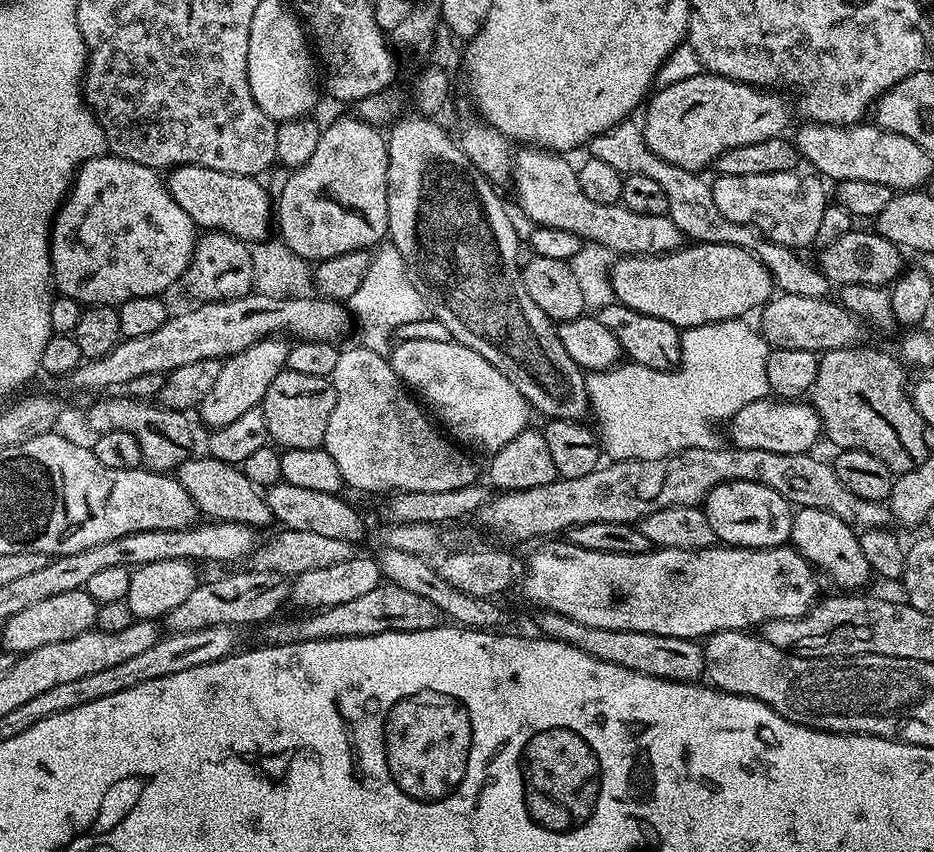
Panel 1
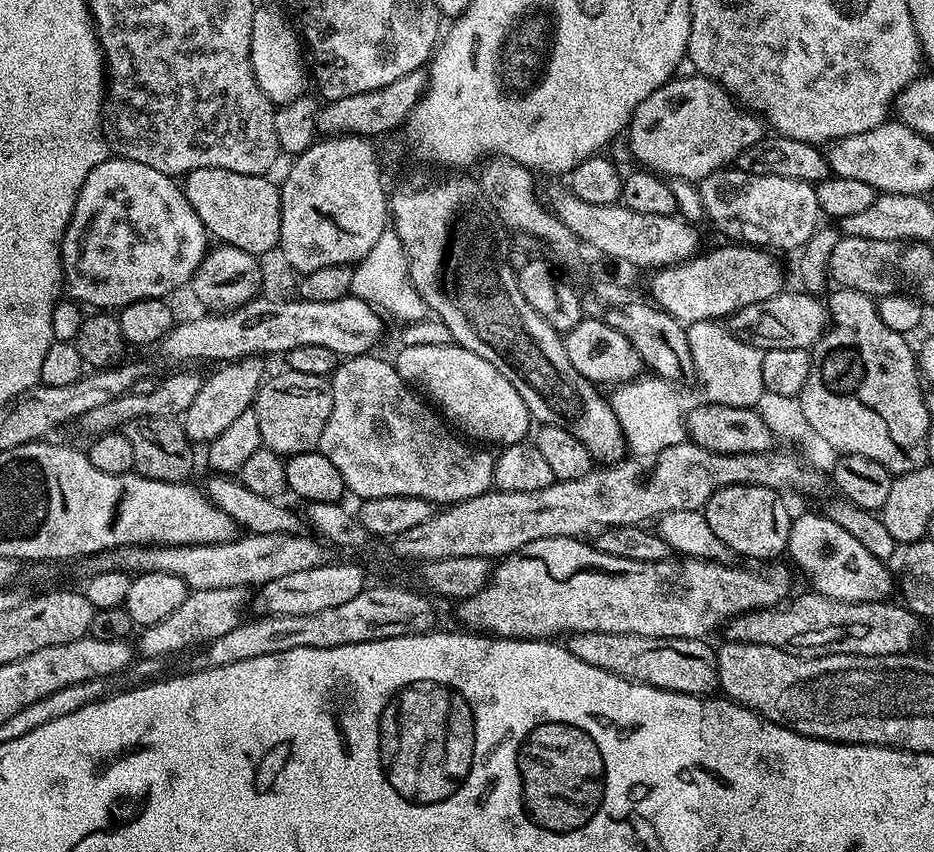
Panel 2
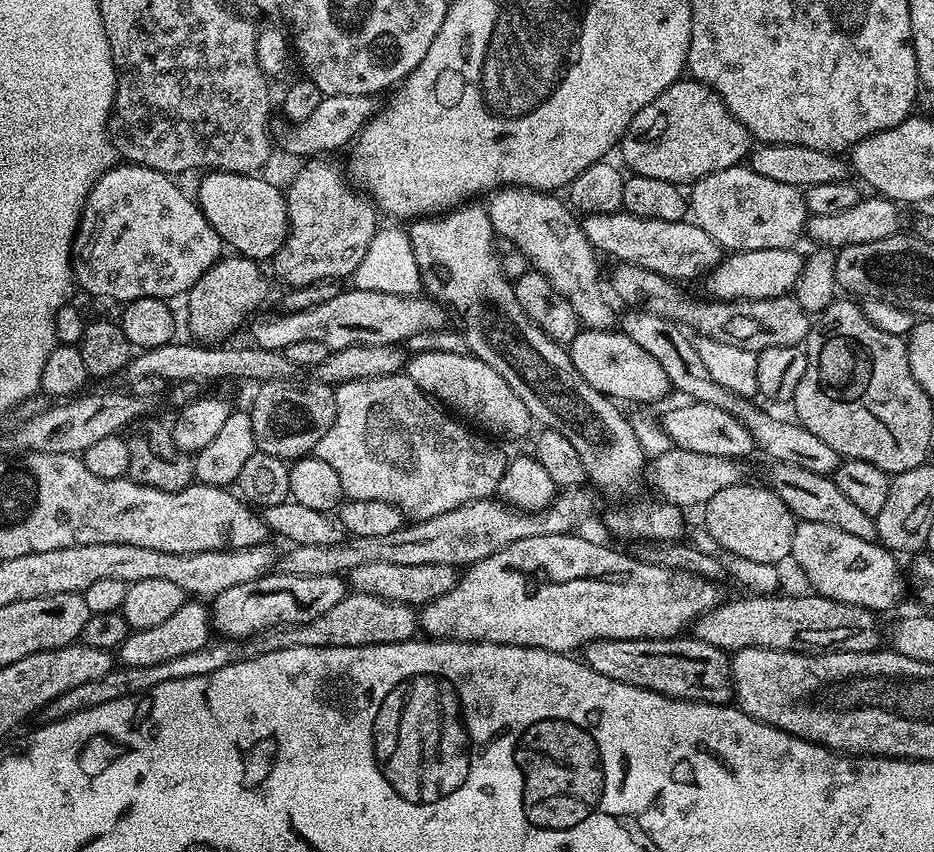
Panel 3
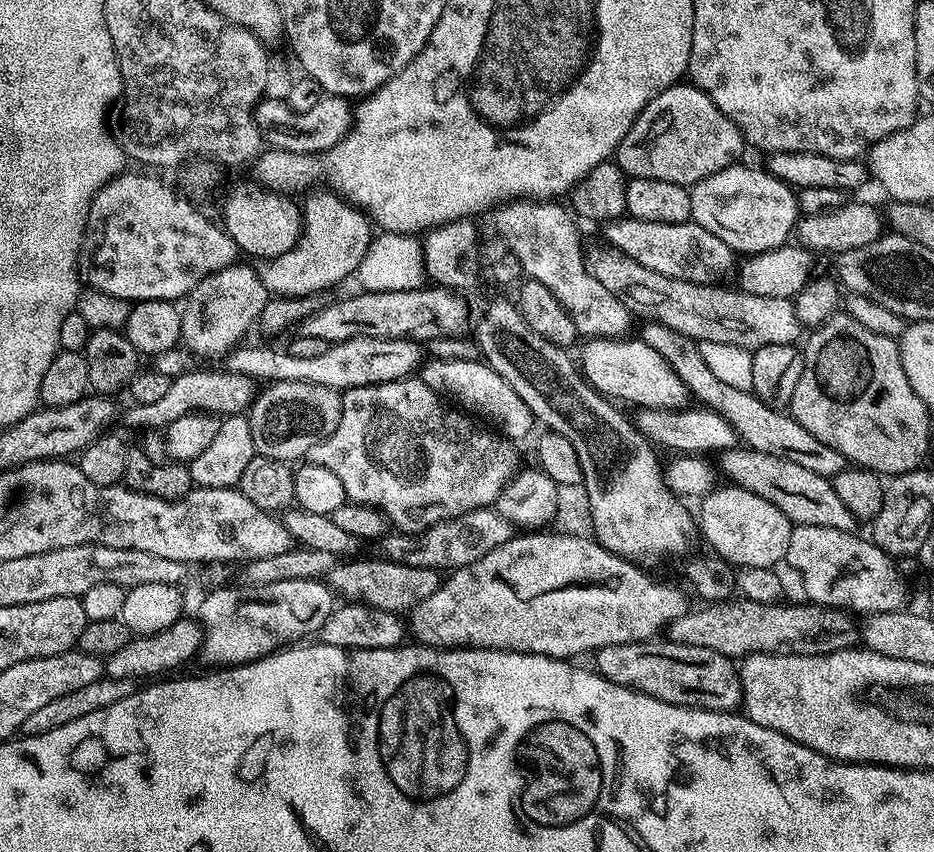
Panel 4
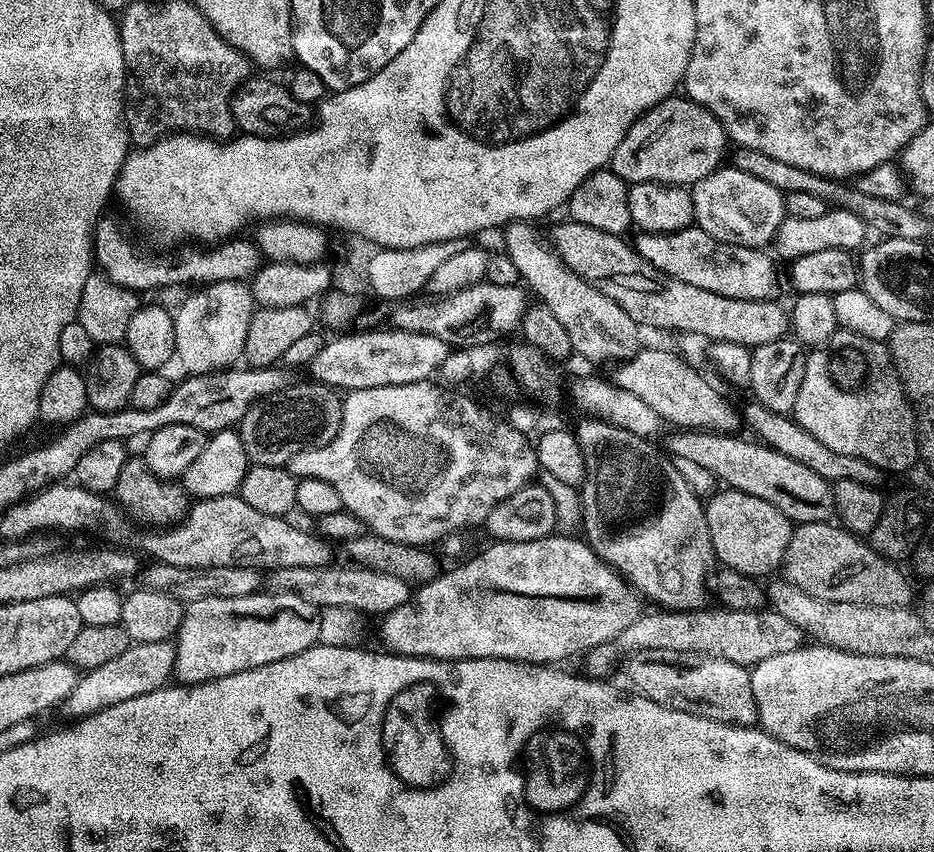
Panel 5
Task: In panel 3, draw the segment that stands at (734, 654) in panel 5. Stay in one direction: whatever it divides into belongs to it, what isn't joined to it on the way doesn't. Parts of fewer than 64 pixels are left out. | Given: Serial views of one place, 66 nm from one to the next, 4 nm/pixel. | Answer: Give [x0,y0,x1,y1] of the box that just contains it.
[690,594,881,654]

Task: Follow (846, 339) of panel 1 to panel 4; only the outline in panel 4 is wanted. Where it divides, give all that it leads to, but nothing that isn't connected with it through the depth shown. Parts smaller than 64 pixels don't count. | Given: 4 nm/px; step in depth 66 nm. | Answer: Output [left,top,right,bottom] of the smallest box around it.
[587,243,802,350]

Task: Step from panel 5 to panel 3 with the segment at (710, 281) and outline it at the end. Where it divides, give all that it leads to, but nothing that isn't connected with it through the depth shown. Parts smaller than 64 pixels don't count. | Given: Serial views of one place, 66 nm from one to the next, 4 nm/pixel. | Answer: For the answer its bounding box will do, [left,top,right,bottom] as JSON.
[582,210,722,282]

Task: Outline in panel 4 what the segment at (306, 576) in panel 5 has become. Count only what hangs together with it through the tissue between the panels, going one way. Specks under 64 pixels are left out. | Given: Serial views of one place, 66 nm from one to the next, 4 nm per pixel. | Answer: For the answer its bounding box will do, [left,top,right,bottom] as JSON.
[326,558,442,614]

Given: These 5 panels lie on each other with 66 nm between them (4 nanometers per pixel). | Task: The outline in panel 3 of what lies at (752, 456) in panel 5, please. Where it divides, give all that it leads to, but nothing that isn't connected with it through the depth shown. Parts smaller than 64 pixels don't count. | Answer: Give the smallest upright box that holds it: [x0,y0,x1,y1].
[767,462,876,540]

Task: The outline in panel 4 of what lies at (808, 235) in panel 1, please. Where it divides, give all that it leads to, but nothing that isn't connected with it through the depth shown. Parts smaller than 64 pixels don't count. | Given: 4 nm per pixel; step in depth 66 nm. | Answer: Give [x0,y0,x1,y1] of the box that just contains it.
[690,162,798,254]

